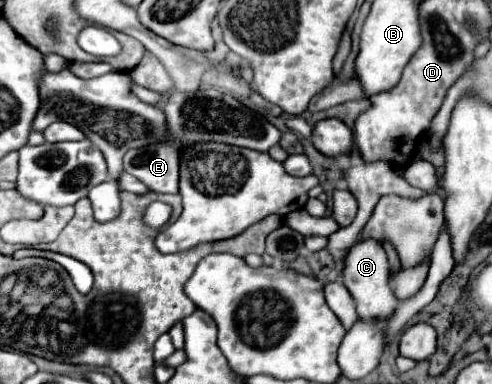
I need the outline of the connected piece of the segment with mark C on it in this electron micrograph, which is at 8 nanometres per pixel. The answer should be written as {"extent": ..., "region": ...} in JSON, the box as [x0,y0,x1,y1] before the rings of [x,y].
{"extent":[341,240,399,320],"region":[[[359,240],[345,256],[341,280],[347,286],[347,290],[351,292],[351,296],[355,298],[357,314],[361,320],[387,320],[395,312],[399,300],[395,298],[395,294],[389,286],[391,268],[389,268],[387,254],[385,254],[383,246],[379,246],[379,242]]]}

